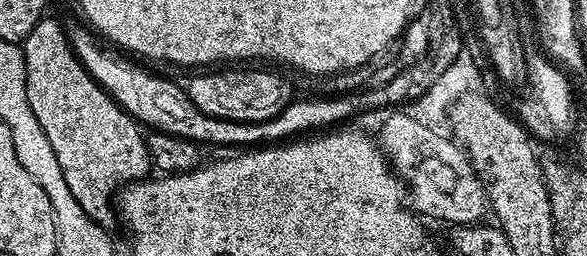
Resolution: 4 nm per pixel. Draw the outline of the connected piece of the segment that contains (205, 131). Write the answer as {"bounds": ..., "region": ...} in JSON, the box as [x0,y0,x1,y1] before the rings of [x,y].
{"bounds":[65,22,366,145],"region":[[[67,22],[65,28],[70,45],[74,48],[74,54],[78,56],[83,67],[131,119],[155,131],[161,131],[167,135],[179,135],[182,139],[189,139],[191,143],[199,145],[205,145],[205,143],[262,145],[267,141],[286,141],[291,137],[301,136],[303,133],[337,128],[339,125],[345,124],[342,123],[345,119],[354,119],[366,111],[365,105],[362,104],[363,92],[358,89],[350,89],[347,95],[330,95],[327,99],[302,99],[299,103],[298,100],[291,101],[283,109],[281,115],[263,123],[237,123],[231,119],[217,119],[196,109],[196,105],[192,105],[192,101],[179,84],[177,87],[170,79],[161,79],[160,76],[153,75],[150,71],[141,71],[140,68],[133,67],[130,63],[121,63],[120,60],[105,55],[94,44],[95,36],[89,26],[83,25],[81,27],[78,23]]]}

